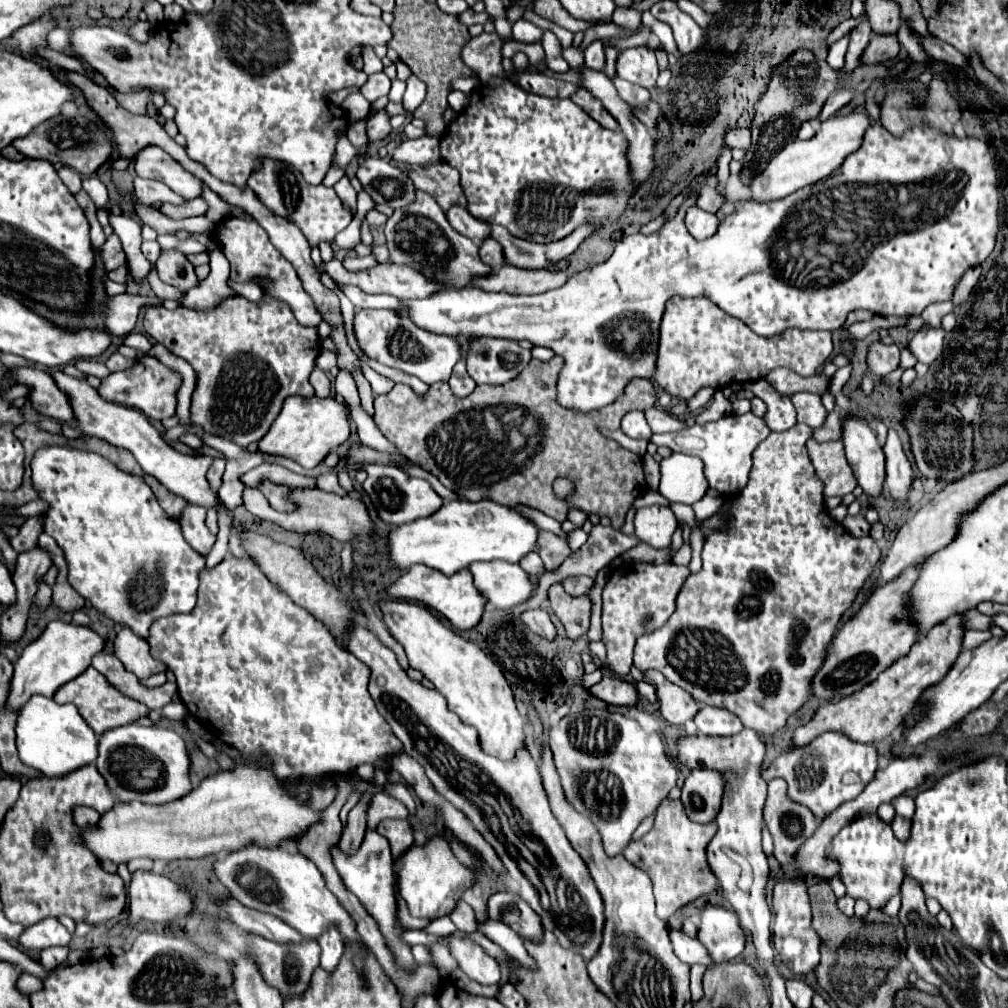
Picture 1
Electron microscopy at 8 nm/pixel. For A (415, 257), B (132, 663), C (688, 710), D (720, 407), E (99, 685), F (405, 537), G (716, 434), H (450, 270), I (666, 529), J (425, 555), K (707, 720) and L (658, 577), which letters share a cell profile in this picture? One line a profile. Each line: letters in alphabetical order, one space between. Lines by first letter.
A H
B
C
D
E
F J
G
I
K
L

